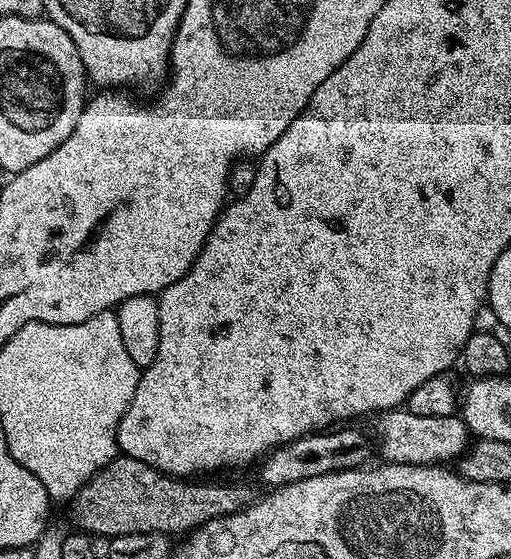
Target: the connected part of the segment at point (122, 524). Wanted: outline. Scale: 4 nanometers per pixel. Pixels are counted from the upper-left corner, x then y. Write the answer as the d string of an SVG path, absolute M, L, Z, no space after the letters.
M119 455L108 462L100 472L92 475L84 487L80 487L74 496L74 521L79 530L93 536L106 536L111 539L118 537L134 538L138 533L174 533L189 534L212 519L220 519L224 515L232 515L236 511L246 509L254 504L256 492L250 485L221 485L218 479L179 479L152 468L135 457Z

